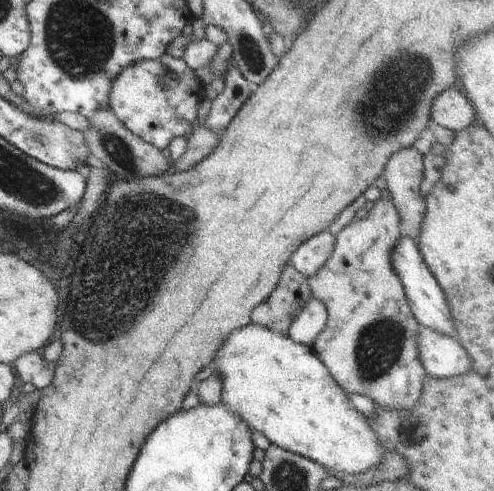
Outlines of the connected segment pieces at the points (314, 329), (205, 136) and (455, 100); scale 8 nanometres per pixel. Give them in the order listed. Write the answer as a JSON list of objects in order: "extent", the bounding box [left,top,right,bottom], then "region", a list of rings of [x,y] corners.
[{"extent":[288,293,327,347],"region":[[[310,293],[303,309],[298,313],[289,328],[288,338],[310,347],[315,343],[317,336],[325,330],[327,321],[326,307],[322,302],[314,299],[313,294]]]},{"extent":[172,125,222,171],"region":[[[204,125],[196,128],[187,142],[186,152],[177,161],[172,161],[172,171],[187,171],[212,154],[221,134],[222,132],[213,131]]]},{"extent":[431,87,475,132],"region":[[[454,87],[441,92],[433,100],[431,119],[453,132],[466,130],[475,118],[471,102]]]}]

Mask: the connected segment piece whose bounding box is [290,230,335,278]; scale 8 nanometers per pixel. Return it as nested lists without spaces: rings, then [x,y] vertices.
[[[326,230],[305,240],[290,257],[290,265],[306,278],[314,276],[333,253],[335,235]]]

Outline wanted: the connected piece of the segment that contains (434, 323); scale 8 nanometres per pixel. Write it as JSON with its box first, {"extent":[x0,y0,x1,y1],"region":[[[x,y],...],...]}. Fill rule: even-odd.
{"extent":[391,236,457,339],"region":[[[409,236],[400,237],[391,250],[391,263],[392,270],[394,270],[404,287],[408,306],[411,308],[412,314],[416,317],[420,327],[430,328],[436,334],[446,334],[450,338],[457,339],[456,328],[454,328],[456,324],[452,320],[444,291],[440,288],[438,281],[425,263],[417,242]]]}

